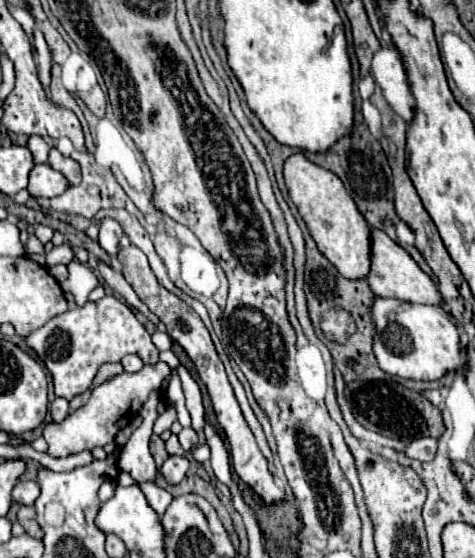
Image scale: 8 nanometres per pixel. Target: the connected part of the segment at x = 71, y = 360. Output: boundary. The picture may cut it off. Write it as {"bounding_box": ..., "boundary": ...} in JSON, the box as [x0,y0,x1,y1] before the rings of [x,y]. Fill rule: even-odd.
{"bounding_box":[25,295,159,399],"boundary":[[[105,295],[99,301],[87,301],[83,307],[75,307],[53,317],[39,331],[25,337],[25,341],[51,371],[55,395],[65,399],[89,389],[99,365],[105,361],[121,361],[127,353],[137,353],[143,363],[159,361],[159,351],[143,323],[123,301],[113,295]]]}

